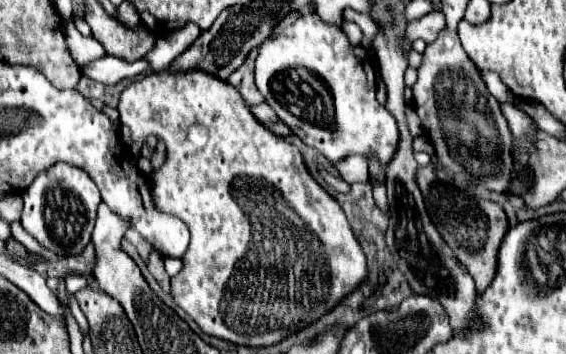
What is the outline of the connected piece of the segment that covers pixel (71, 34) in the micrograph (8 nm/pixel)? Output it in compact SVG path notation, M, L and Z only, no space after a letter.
M66 22L66 26L64 26L64 40L68 44L72 58L76 60L76 64L80 68L84 68L86 64L106 56L106 50L102 48L102 44L96 42L94 38L84 38L72 22Z

